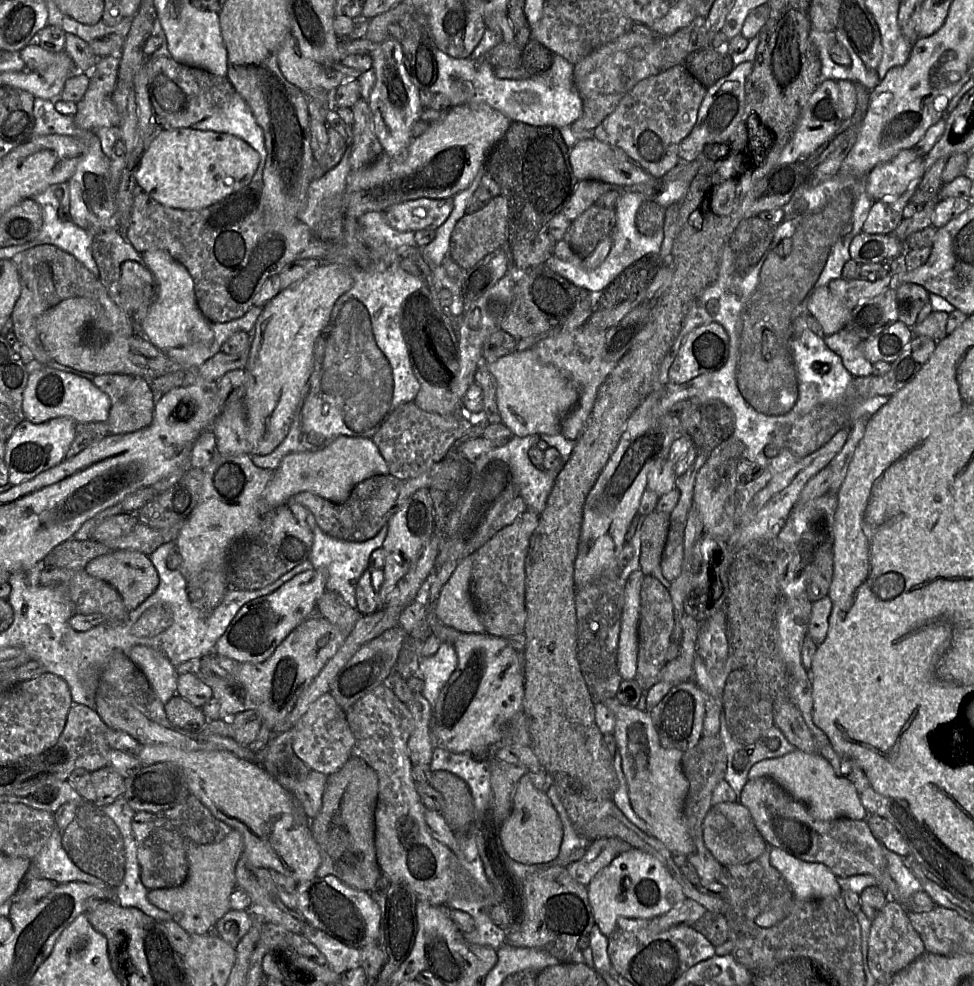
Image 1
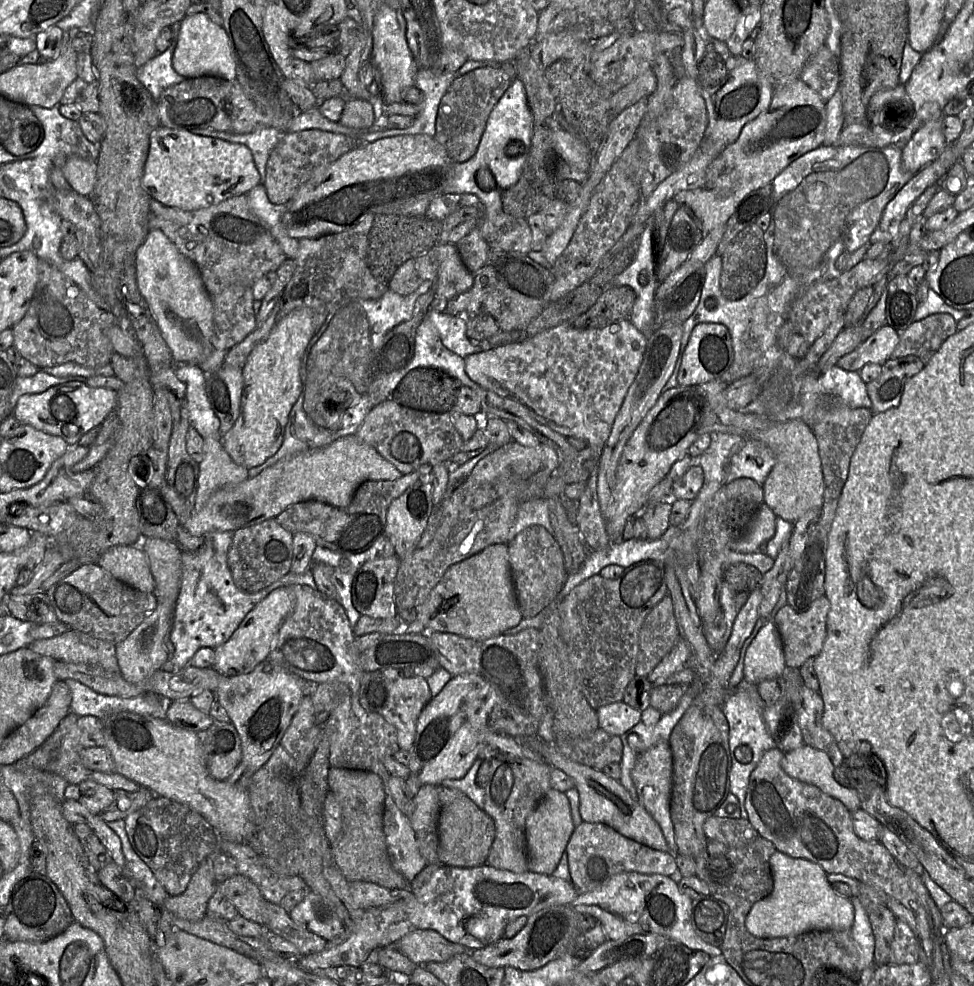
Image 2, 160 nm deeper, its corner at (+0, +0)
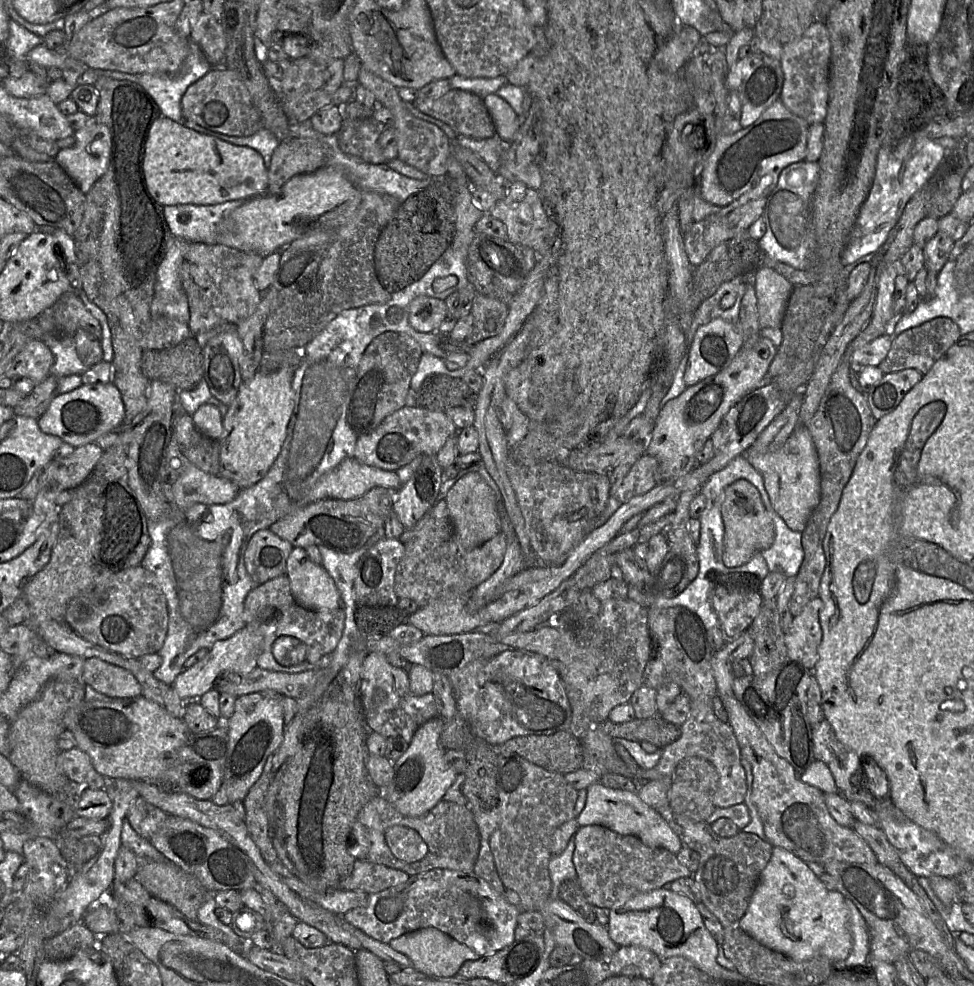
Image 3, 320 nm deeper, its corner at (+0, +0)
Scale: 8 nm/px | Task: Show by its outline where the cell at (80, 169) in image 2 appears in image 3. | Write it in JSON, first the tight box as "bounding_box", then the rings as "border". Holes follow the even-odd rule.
{"bounding_box":[53,116,111,194],"border":[[[89,116],[85,126],[75,131],[74,137],[74,144],[61,148],[53,159],[86,194],[109,167],[111,132],[94,116]]]}

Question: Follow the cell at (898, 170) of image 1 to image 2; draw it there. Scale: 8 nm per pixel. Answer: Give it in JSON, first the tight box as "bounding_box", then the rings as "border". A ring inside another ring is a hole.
{"bounding_box":[902,120,947,174],"border":[[[942,120],[929,121],[902,147],[902,167],[905,171],[916,174],[937,159],[947,146]]]}

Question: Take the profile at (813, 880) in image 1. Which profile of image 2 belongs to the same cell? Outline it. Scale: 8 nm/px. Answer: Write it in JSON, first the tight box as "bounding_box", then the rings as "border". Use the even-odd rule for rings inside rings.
{"bounding_box":[745,850,854,938],"border":[[[776,850],[770,857],[770,867],[773,890],[752,906],[745,920],[745,926],[752,935],[779,938],[810,931],[851,930],[854,923],[853,903],[833,890],[827,873],[819,865]]]}

